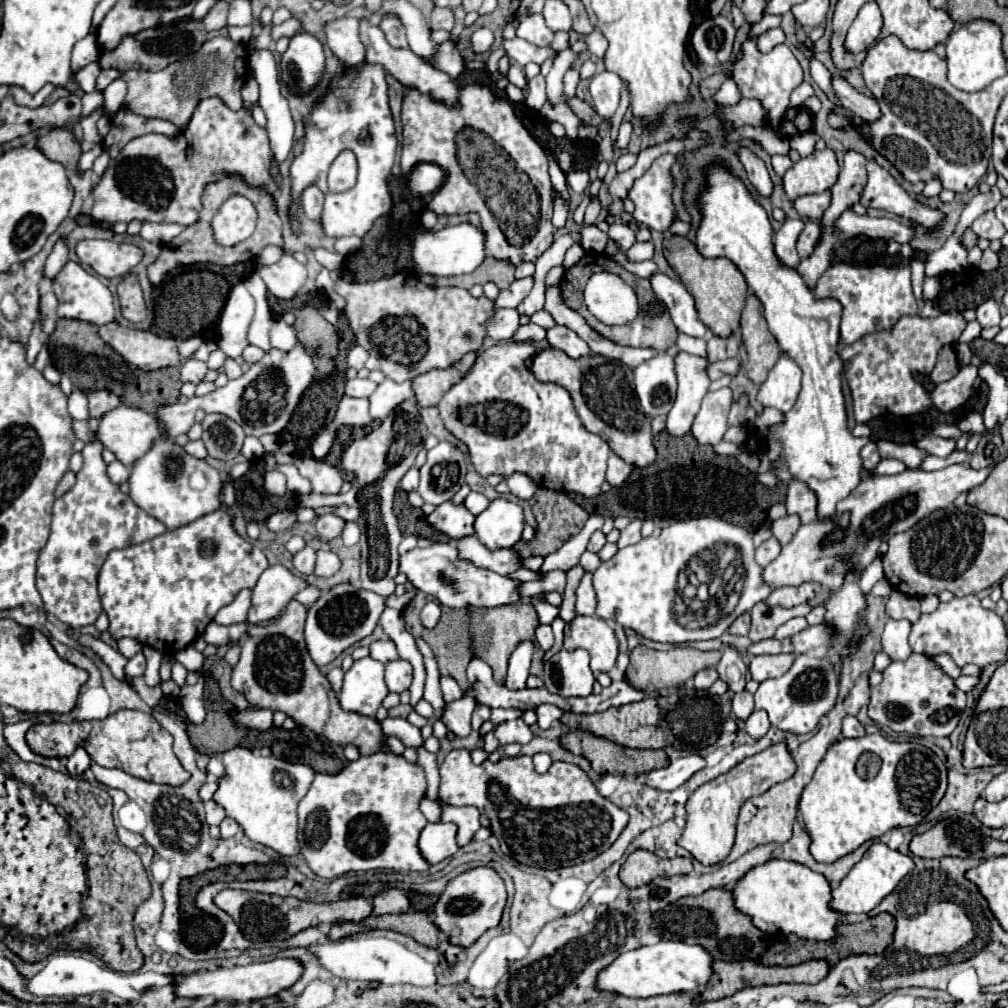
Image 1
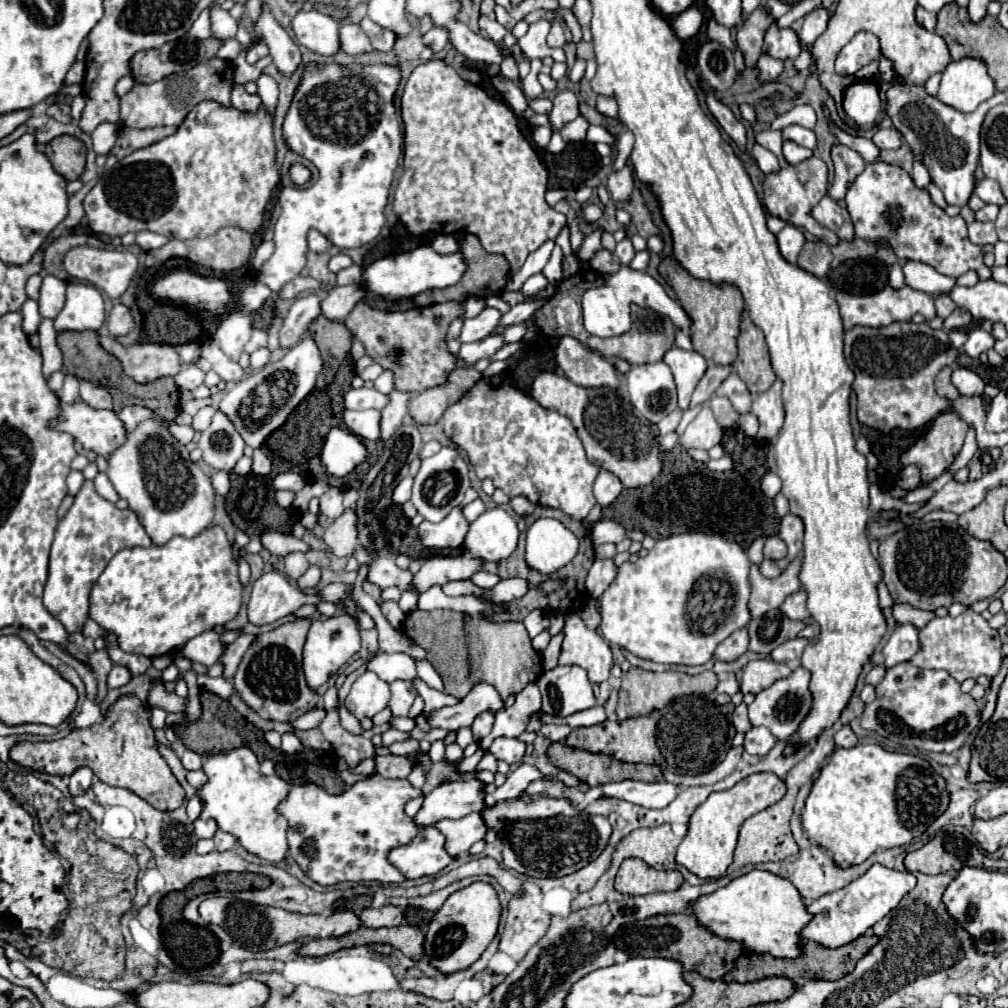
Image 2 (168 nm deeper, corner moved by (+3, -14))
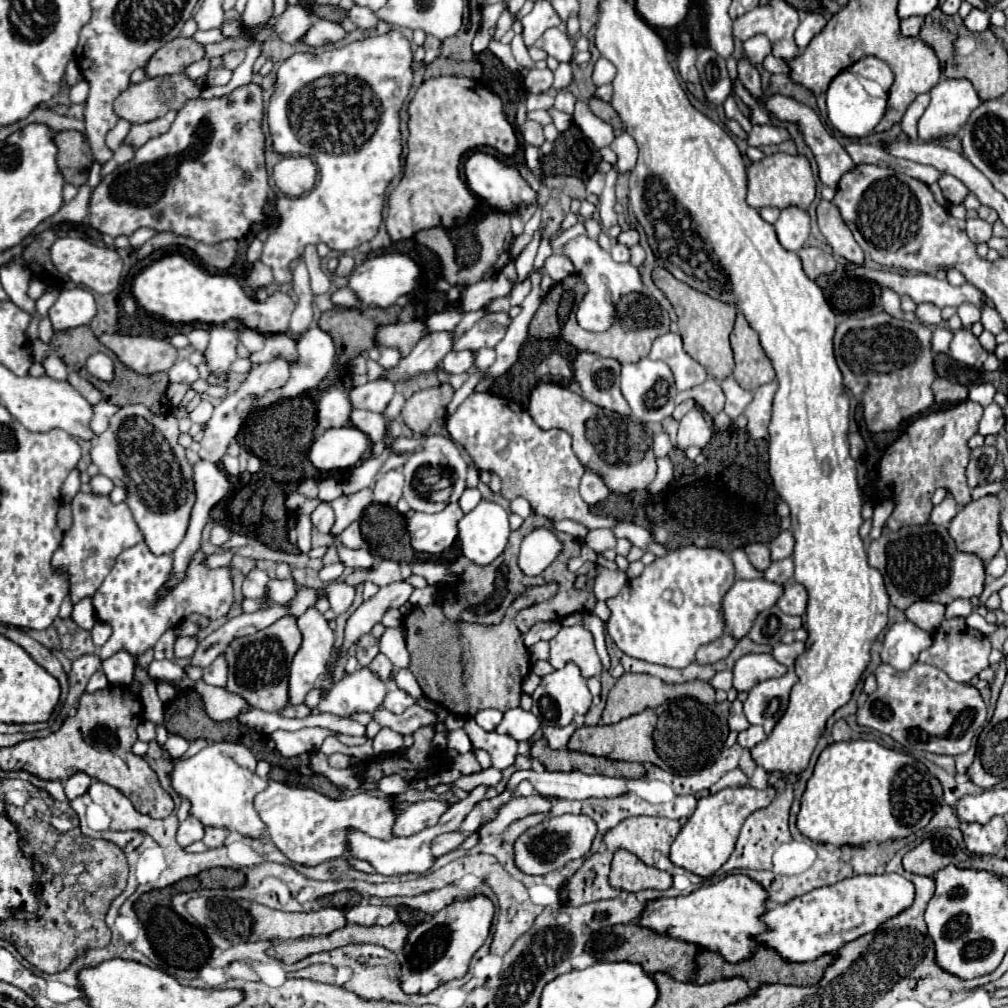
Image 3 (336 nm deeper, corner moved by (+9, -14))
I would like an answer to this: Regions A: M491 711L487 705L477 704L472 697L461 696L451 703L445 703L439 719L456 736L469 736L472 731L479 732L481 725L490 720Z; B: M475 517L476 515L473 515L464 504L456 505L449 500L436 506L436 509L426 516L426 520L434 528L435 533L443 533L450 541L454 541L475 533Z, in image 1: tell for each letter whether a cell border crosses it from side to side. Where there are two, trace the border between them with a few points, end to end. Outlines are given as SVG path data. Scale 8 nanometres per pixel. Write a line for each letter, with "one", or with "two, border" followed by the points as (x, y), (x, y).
A: two, border (477, 704), (471, 714), (472, 730)
B: one

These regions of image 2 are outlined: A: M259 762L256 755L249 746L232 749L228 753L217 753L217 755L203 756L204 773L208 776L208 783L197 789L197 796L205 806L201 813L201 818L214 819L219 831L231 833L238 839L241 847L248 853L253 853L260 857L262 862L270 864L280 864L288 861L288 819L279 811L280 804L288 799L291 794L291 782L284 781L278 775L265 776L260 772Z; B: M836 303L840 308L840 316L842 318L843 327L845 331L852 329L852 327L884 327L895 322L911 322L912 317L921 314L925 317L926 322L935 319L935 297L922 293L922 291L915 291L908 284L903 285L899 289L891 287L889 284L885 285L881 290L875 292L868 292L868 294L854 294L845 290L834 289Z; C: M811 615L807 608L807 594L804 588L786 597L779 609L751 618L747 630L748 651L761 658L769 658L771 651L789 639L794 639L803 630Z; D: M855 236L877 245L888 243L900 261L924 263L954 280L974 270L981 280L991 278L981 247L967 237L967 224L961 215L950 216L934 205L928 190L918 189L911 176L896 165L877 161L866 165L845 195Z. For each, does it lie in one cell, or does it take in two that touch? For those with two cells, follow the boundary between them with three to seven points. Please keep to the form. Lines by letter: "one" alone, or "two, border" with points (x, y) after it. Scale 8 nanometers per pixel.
A: one
B: one
C: two, border (778, 610), (792, 619), (806, 621)
D: one

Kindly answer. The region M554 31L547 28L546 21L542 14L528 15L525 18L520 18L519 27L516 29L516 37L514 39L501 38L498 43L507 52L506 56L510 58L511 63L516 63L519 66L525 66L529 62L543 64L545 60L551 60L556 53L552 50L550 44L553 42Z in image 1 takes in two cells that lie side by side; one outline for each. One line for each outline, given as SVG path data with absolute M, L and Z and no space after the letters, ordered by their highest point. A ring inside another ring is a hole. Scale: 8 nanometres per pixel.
M530 14L525 18L520 18L519 27L516 29L516 37L523 38L523 40L537 47L547 47L553 42L554 31L547 28L542 14Z
M514 37L514 39L501 38L499 41L501 43L498 45L507 52L506 56L510 58L511 63L516 63L519 66L525 66L529 62L543 64L543 61L551 60L556 55L551 46L537 47L519 37Z

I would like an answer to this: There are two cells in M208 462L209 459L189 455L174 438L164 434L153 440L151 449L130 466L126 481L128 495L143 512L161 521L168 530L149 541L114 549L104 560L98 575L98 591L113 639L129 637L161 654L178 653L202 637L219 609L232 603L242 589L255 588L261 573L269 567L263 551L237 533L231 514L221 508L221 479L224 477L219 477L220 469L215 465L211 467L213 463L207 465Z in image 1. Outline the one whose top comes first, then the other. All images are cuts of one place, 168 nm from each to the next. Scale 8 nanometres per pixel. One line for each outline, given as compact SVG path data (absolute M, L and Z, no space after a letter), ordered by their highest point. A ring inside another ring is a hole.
M164 434L153 440L151 449L130 466L130 474L126 483L129 494L143 512L161 521L168 530L178 529L192 523L208 513L217 511L222 506L220 469L211 467L209 459L197 459L186 453L185 448L177 445L174 438Z
M220 508L149 541L110 551L99 571L98 591L113 639L129 637L161 654L173 655L202 637L219 609L232 603L242 589L255 588L269 562L253 541L245 540L237 533L230 516L229 511Z

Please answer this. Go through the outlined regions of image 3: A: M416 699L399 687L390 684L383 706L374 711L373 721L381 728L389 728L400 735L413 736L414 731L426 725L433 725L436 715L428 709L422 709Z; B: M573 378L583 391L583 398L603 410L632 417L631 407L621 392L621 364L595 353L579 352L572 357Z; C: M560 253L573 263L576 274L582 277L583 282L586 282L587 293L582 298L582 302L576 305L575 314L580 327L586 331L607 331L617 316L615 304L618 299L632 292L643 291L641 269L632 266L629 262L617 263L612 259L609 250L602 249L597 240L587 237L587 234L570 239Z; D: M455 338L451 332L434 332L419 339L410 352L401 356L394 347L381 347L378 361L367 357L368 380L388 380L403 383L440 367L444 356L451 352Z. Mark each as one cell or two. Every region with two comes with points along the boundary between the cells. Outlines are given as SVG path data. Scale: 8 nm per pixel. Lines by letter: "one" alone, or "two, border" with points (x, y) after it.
A: two, border (415, 703), (400, 713), (391, 712), (383, 705)
B: one
C: one
D: two, border (401, 356), (391, 367), (384, 367), (377, 362)

